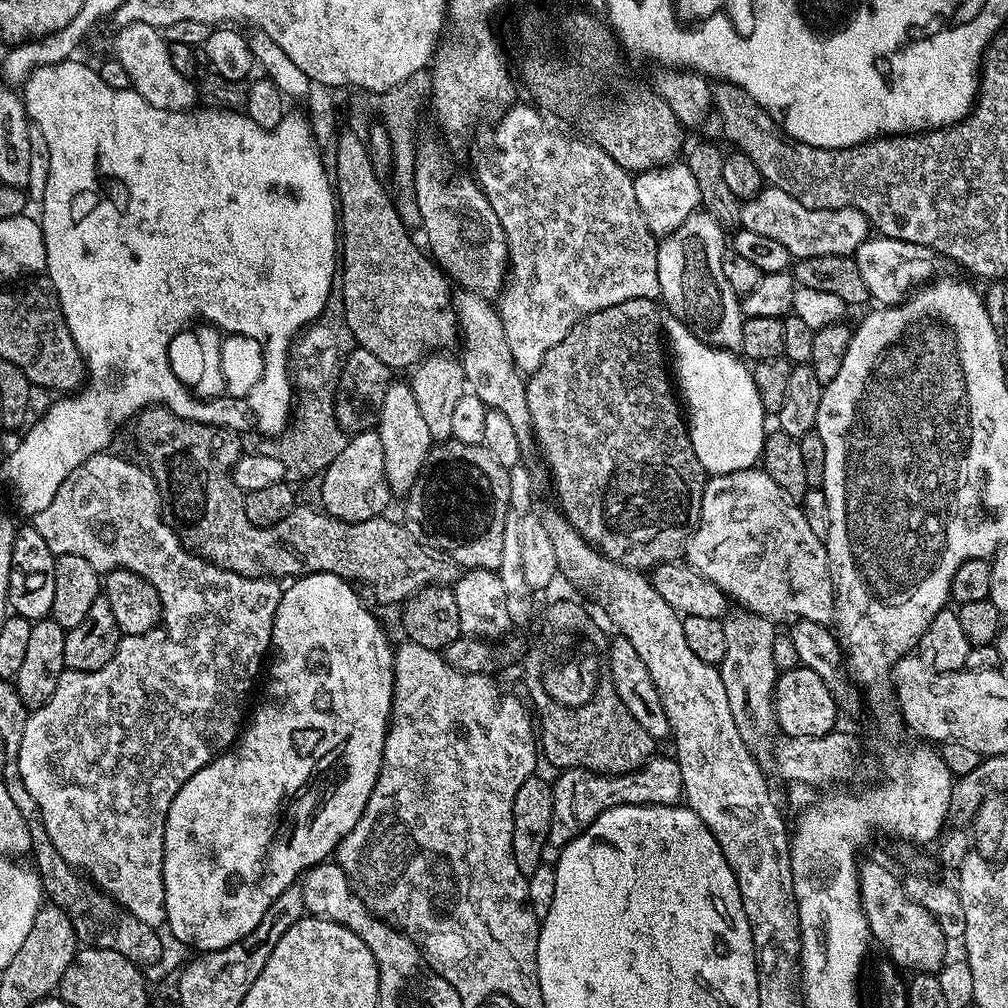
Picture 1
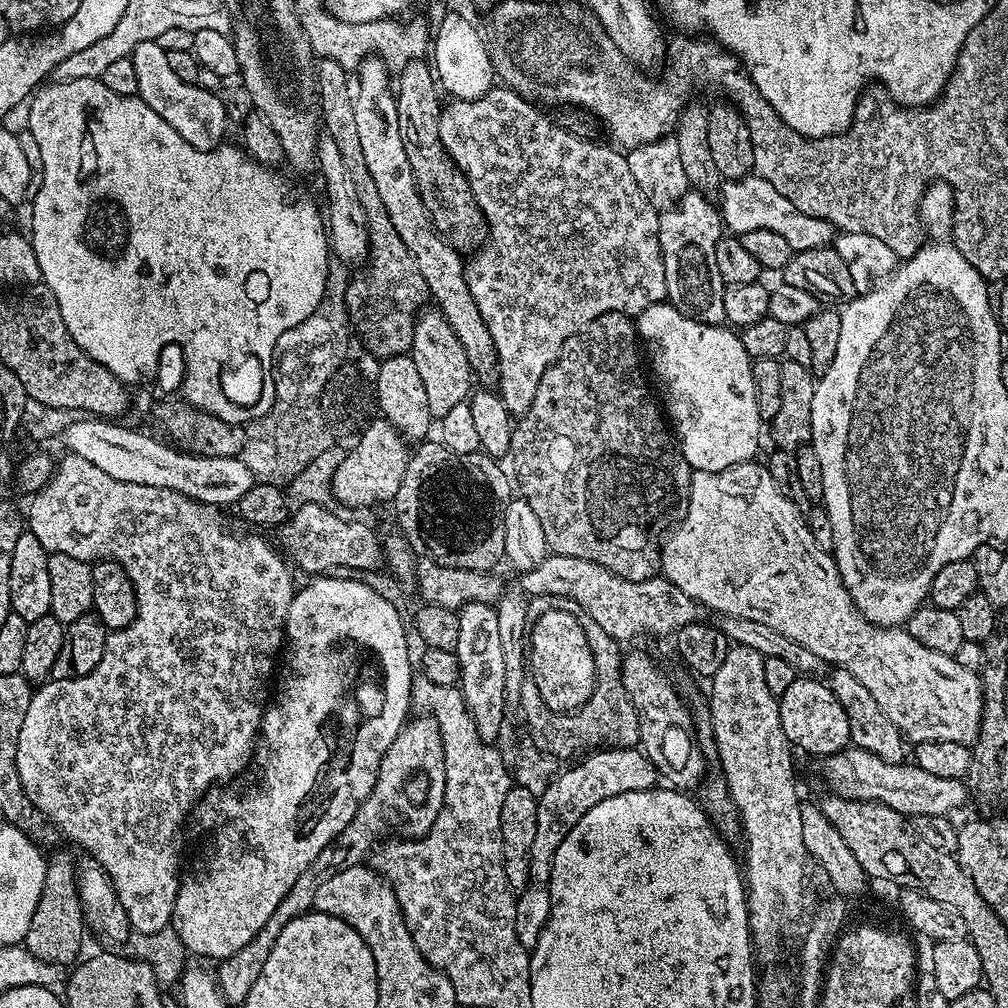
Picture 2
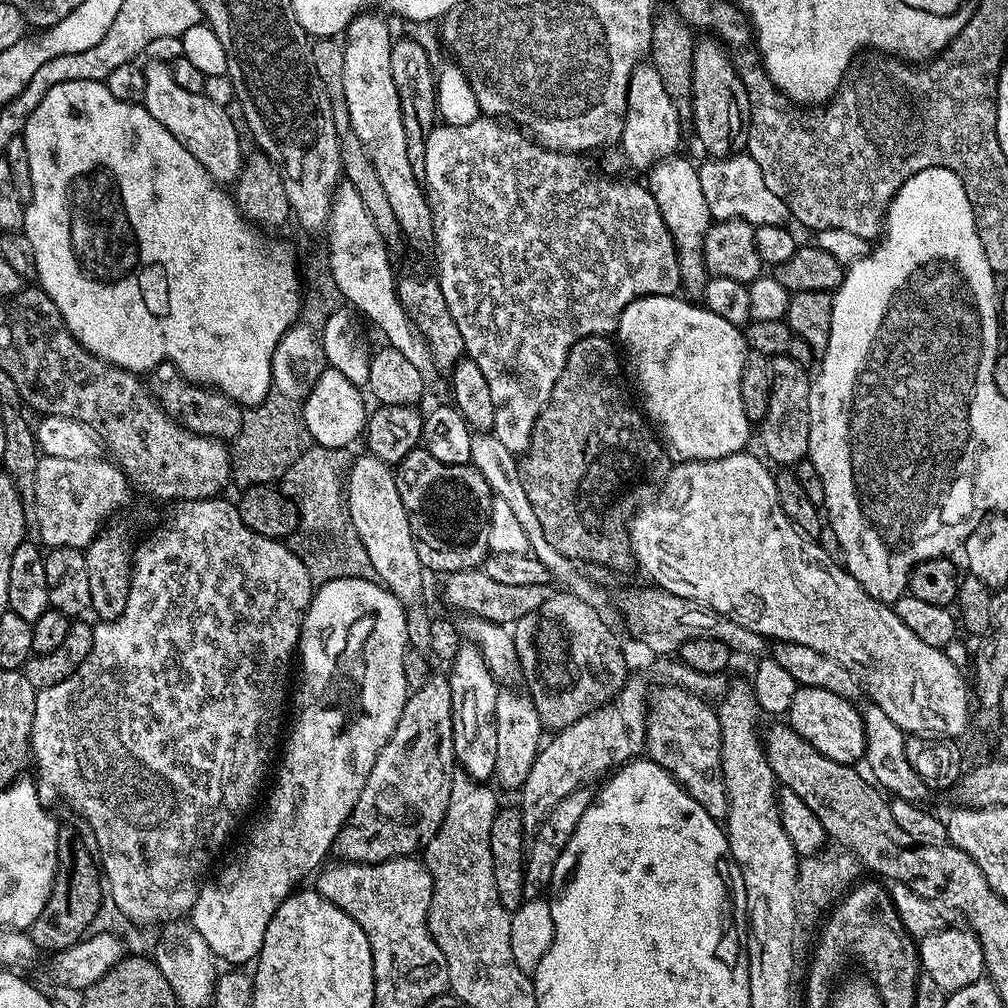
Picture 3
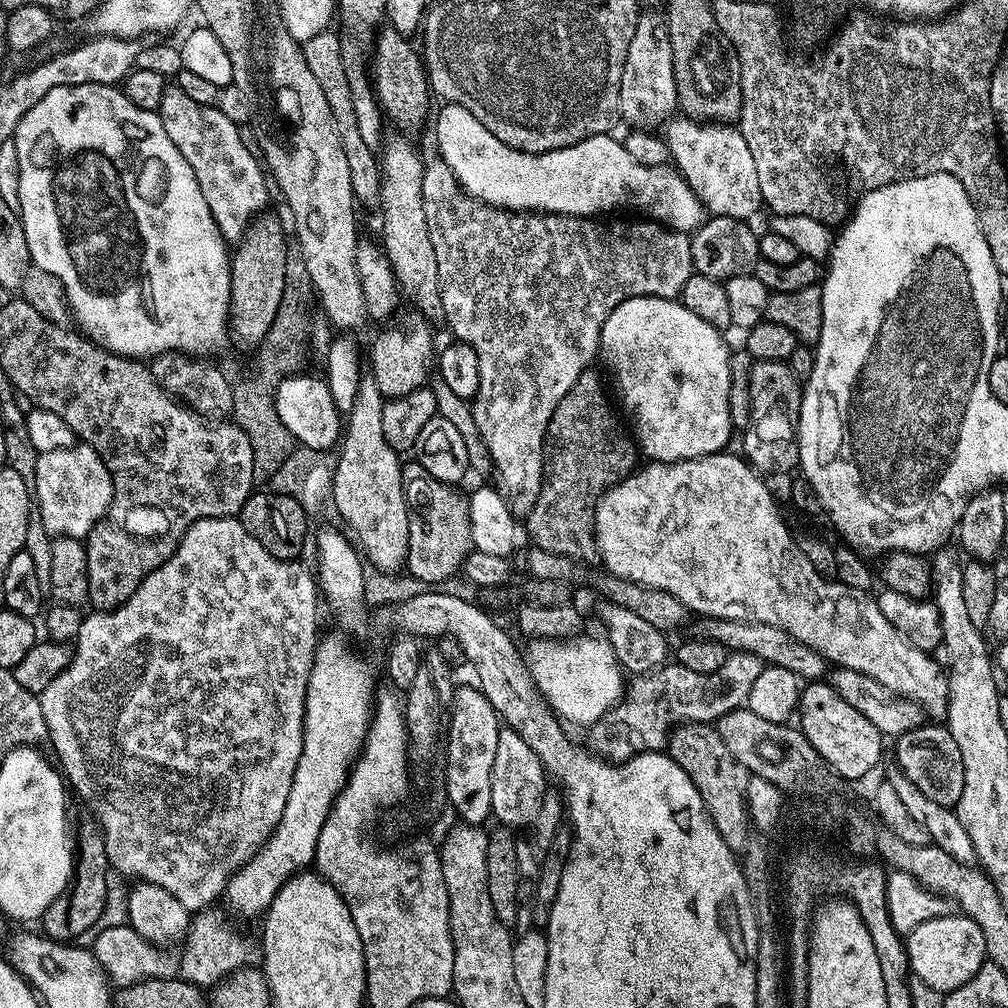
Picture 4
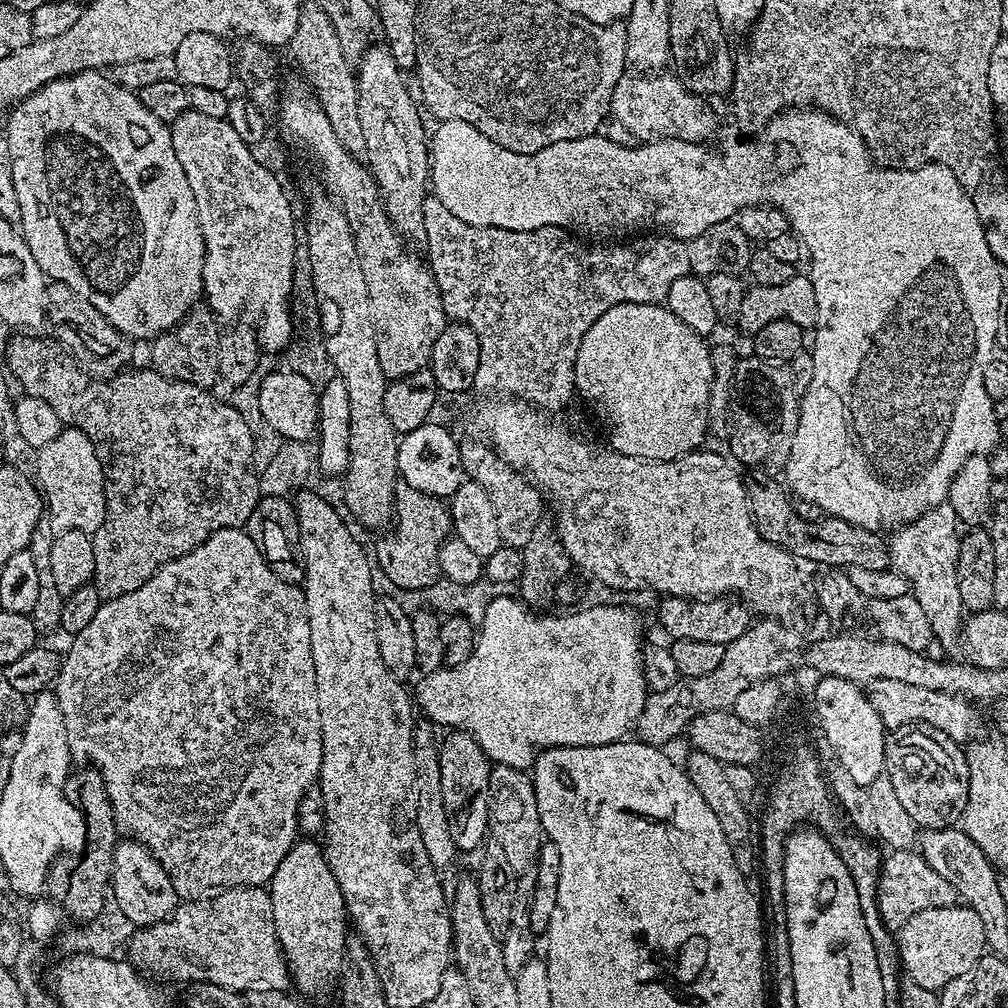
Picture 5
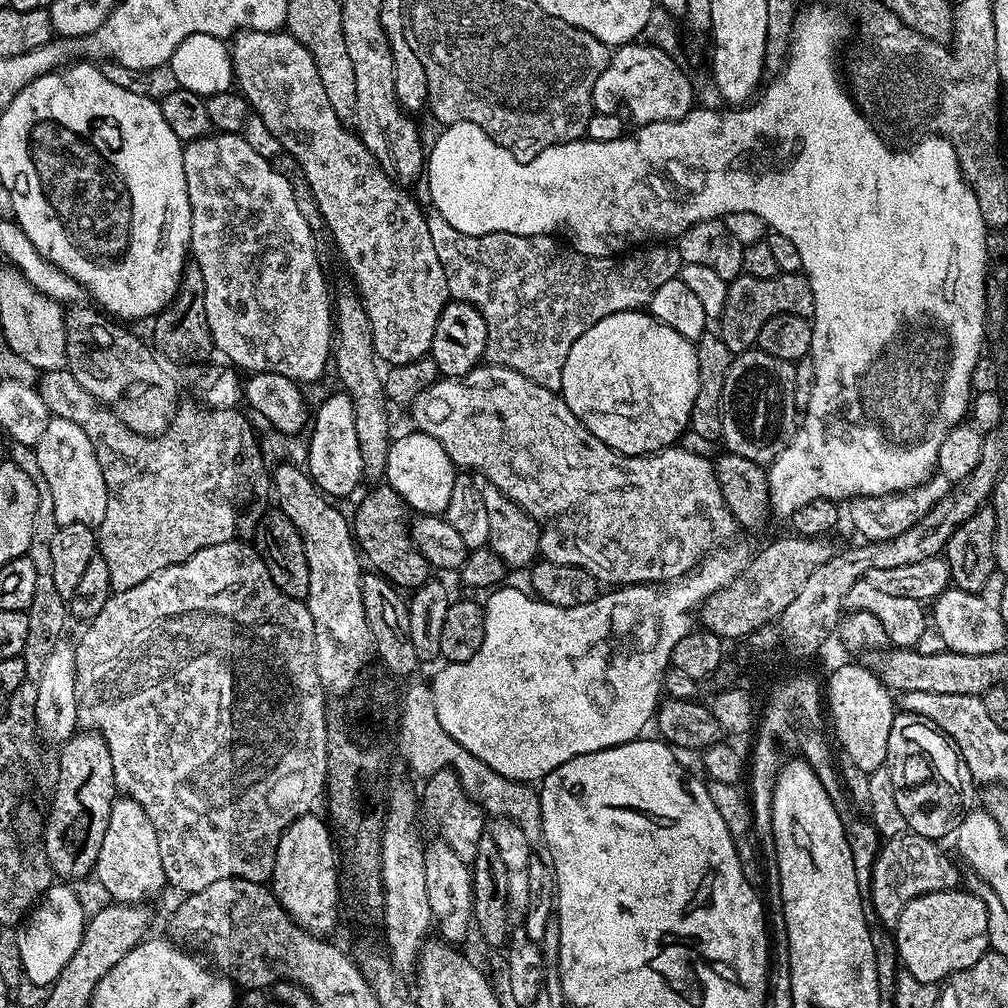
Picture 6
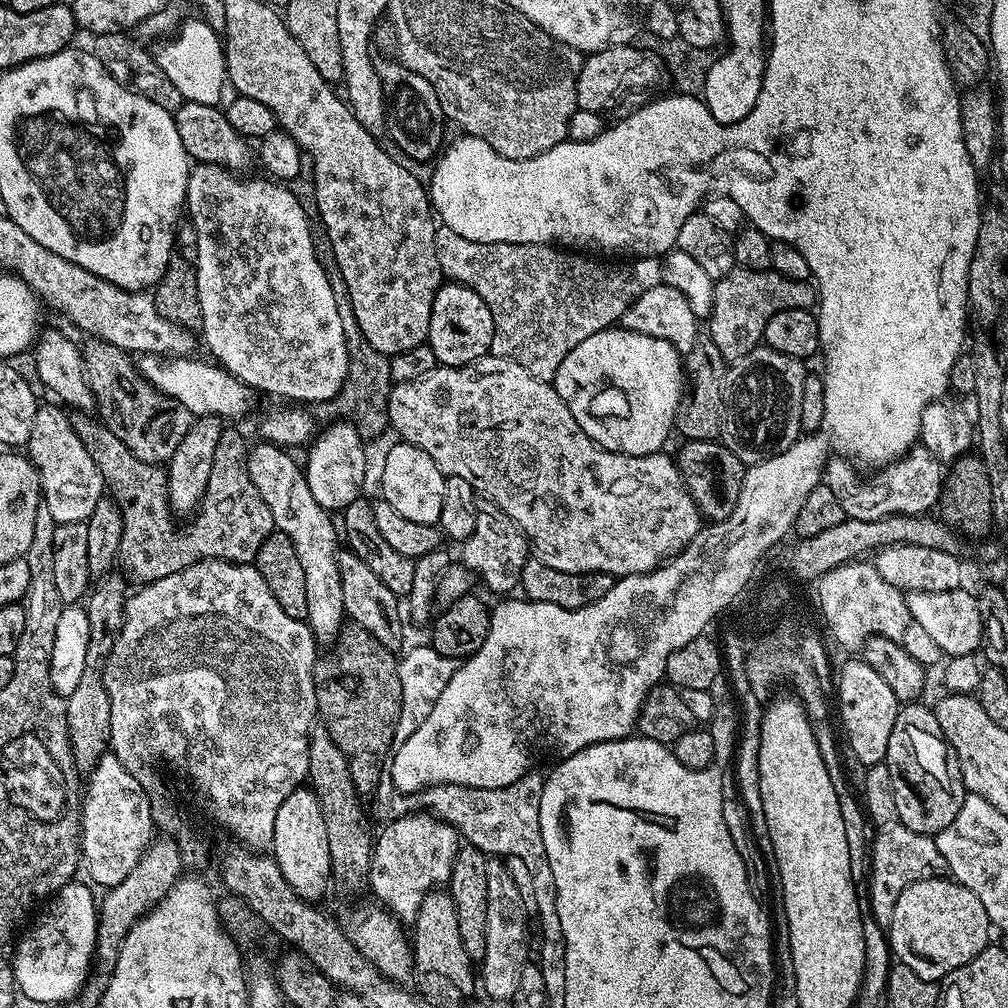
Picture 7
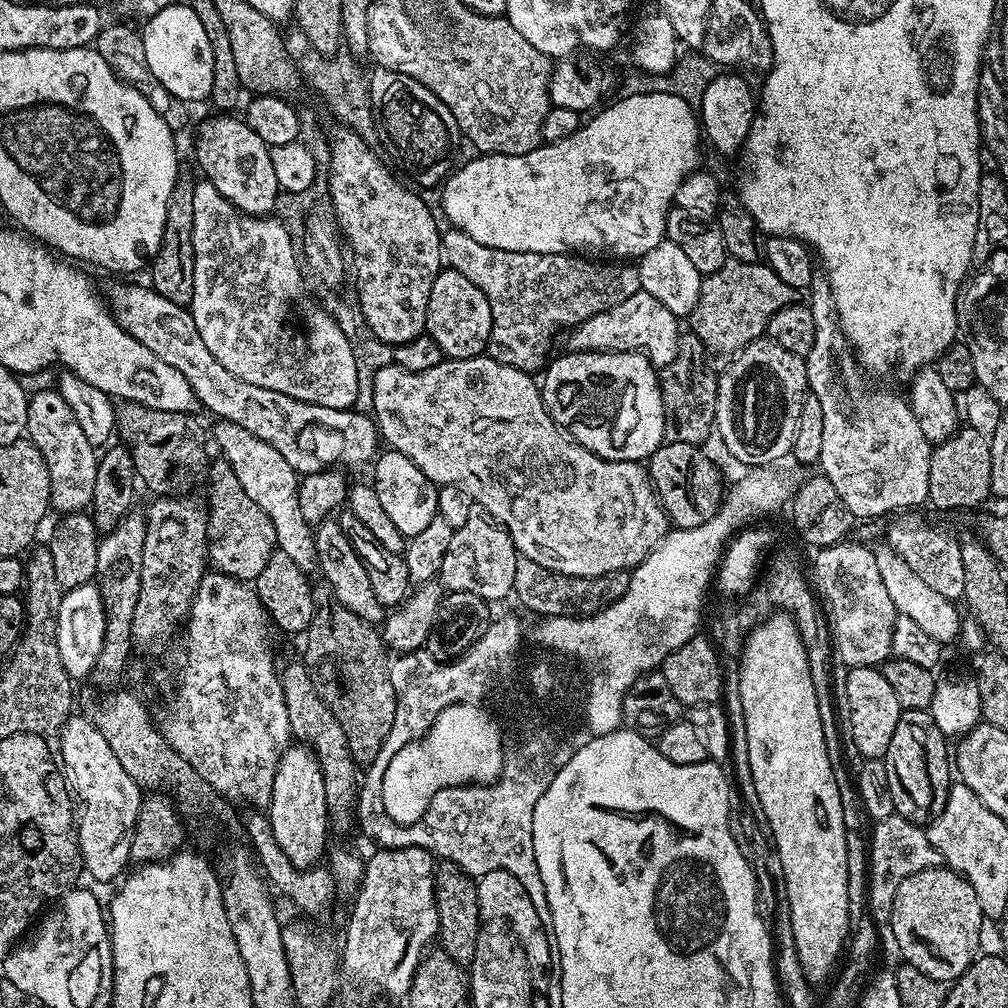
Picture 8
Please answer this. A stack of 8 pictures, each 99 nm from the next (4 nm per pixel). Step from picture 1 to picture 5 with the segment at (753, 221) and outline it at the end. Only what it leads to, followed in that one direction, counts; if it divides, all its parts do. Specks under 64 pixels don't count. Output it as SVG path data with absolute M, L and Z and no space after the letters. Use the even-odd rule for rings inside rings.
M626 70L611 92L609 111L613 119L620 122L626 127L626 130L630 130L636 139L642 142L651 139L694 141L696 143L711 141L712 131L716 128L716 116L708 109L709 101L705 97L686 90L673 73L666 73L649 74Z

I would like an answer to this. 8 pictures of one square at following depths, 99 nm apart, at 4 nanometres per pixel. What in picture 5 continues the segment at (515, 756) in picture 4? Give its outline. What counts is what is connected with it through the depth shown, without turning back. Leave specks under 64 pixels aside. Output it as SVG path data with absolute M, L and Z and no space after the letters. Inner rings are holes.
M505 764L495 765L488 775L488 831L498 842L516 871L531 869L544 846L543 828L538 817L537 798L527 771Z

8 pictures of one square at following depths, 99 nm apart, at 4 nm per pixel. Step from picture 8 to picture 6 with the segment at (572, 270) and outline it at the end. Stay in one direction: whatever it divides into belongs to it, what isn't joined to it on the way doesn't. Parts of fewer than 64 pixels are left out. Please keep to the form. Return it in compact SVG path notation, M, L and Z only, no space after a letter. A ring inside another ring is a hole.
M435 214L428 216L428 225L438 262L442 262L446 274L449 297L473 304L482 318L486 318L488 341L484 360L514 370L554 393L559 393L562 386L562 366L566 366L570 346L574 346L574 342L578 342L594 322L602 322L602 318L610 314L643 309L650 298L654 298L654 290L677 279L682 267L679 251L675 247L667 248L664 242L653 243L656 244L653 248L644 246L617 256L584 256L552 234L523 236L495 232L467 236L454 230L446 218Z

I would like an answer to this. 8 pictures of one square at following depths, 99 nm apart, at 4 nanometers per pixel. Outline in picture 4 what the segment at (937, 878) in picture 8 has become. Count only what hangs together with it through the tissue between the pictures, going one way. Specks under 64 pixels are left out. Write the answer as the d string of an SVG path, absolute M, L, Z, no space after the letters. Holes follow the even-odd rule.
M966 915L950 918L934 918L931 922L922 922L906 937L908 946L908 967L911 975L917 976L926 986L942 993L950 993L965 986L978 974L978 970L986 962L986 938L982 938L982 930Z

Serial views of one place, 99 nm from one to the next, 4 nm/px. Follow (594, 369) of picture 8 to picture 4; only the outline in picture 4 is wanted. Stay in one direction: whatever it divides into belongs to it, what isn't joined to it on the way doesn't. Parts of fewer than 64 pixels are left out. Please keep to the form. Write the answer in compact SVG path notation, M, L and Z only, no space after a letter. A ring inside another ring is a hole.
M635 296L614 306L610 318L606 318L600 335L598 356L601 361L604 359L606 367L612 368L612 384L616 387L617 398L620 399L619 407L622 412L622 407L624 407L623 415L625 417L628 415L632 419L633 429L631 428L631 431L634 433L635 443L643 455L644 452L648 455L649 461L674 464L677 460L696 460L699 456L713 456L714 453L723 452L729 447L728 439L734 435L730 418L730 362L732 358L730 348L724 345L724 340L720 336L723 336L721 329L710 326L710 322L702 322L702 318L698 318L698 314L694 314L691 310L686 310L686 306L681 304L679 299L667 300L657 296Z

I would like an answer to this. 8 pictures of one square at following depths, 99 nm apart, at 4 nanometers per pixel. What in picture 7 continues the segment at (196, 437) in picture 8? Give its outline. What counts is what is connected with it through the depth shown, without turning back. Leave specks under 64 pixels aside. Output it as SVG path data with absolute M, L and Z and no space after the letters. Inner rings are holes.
M89 339L88 345L83 345L84 371L88 374L88 385L96 399L95 411L99 419L114 434L114 438L122 438L131 452L142 462L164 466L178 450L179 443L186 437L190 430L194 417L182 402L162 394L150 381L144 379L140 369L134 363L133 357L105 340Z

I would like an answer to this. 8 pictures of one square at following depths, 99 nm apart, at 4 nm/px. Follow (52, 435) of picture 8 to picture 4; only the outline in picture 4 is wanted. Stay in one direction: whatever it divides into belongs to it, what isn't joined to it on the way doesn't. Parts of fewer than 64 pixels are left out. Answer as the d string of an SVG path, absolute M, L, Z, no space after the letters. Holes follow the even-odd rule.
M75 442L68 449L52 450L37 458L34 500L42 526L50 537L87 537L112 501L112 479L102 458L89 444Z

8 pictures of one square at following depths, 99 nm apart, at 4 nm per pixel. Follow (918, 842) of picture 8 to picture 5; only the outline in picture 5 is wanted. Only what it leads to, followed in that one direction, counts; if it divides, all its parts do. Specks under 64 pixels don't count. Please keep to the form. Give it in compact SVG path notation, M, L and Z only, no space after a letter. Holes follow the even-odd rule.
M897 848L883 857L880 865L880 877L876 887L878 898L878 914L882 914L882 922L893 934L898 934L914 914L922 914L922 910L934 910L942 906L954 906L958 897L954 886L936 873L926 862L926 858L918 850Z

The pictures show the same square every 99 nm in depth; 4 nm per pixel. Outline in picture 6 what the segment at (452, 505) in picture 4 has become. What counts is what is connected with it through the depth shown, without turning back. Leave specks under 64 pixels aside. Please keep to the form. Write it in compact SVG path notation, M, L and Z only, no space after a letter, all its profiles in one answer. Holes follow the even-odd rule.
M381 483L373 492L368 492L360 500L356 513L351 513L350 527L354 543L363 559L373 564L377 573L384 576L400 590L415 590L430 579L430 567L426 558L412 544L409 525L404 520L406 505L404 499L388 485Z

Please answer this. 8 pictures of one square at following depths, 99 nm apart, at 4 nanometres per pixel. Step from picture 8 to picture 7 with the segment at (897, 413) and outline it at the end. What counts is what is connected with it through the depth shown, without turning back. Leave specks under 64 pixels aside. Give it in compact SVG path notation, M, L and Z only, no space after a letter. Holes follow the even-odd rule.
M913 446L905 456L873 471L876 473L865 480L856 476L855 470L847 459L832 458L825 464L822 473L823 483L834 490L847 518L878 520L887 516L918 516L931 513L939 505L942 462L922 446Z

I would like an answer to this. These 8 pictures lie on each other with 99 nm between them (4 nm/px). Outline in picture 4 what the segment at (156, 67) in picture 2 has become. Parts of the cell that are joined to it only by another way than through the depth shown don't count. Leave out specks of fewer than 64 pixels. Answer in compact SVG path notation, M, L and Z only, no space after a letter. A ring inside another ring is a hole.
M175 86L165 87L158 115L162 126L166 126L166 134L170 134L170 142L174 142L182 158L190 162L194 178L198 178L198 186L202 186L202 198L206 198L206 206L210 206L210 214L214 216L214 222L225 241L239 241L253 223L255 212L267 202L269 181L266 179L261 161L246 154L246 149L239 138L238 125L230 122L230 118L226 118L226 114L222 114L219 107L202 106L198 102L193 102L187 94L182 94L182 90Z

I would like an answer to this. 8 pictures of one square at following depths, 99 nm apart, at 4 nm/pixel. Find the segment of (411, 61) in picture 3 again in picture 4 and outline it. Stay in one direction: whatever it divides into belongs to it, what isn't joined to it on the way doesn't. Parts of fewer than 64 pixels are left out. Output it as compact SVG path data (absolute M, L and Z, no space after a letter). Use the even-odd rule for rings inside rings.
M383 25L378 31L374 50L373 83L374 94L380 103L385 117L397 124L399 131L412 134L426 118L428 104L432 102L431 89L428 86L427 72L419 51L414 50L407 37L394 30L392 25Z

